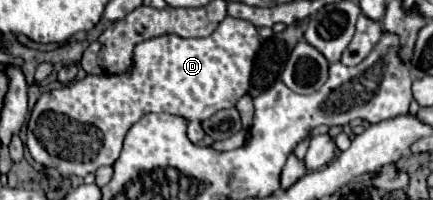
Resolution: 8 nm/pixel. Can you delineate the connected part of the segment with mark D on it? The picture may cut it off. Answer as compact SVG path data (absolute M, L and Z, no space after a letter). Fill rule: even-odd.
M227 16L217 30L207 38L179 38L177 34L163 34L159 38L149 38L147 42L135 44L133 50L133 66L125 74L109 74L109 76L93 76L65 84L61 88L43 92L35 102L29 122L27 122L27 148L35 162L47 168L59 170L63 176L85 176L95 172L99 166L111 166L121 152L123 138L127 130L149 112L169 112L175 116L187 118L187 136L193 144L199 144L205 136L201 122L211 118L217 110L231 108L237 104L241 96L247 94L251 82L253 58L259 48L257 28L241 18ZM43 114L43 146L35 136L35 128Z

